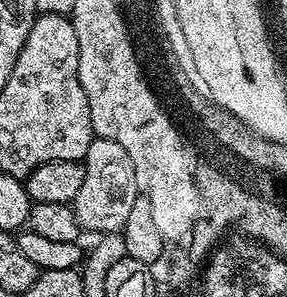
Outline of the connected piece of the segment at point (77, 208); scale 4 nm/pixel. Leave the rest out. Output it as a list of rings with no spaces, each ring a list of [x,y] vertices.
[[[95,136],[88,147],[85,162],[84,183],[80,186],[80,195],[72,203],[72,208],[79,226],[93,235],[117,233],[124,227],[130,214],[132,203],[139,197],[136,171],[132,167],[132,159],[128,159],[128,151],[120,147],[120,143],[112,143],[112,139]]]

